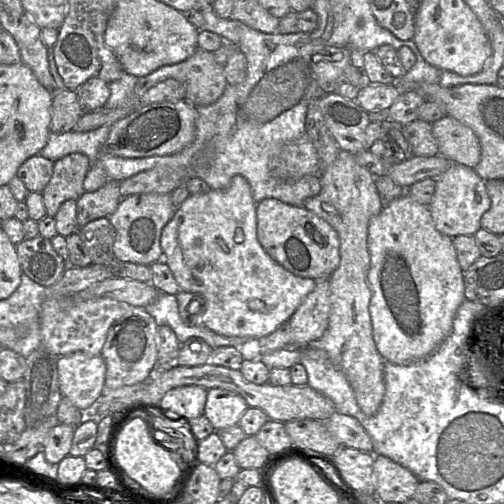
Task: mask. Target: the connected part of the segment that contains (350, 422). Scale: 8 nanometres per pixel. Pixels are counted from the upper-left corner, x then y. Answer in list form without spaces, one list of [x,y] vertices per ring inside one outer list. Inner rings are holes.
[[[335,412],[327,419],[327,427],[342,447],[372,453],[371,437],[356,418]]]

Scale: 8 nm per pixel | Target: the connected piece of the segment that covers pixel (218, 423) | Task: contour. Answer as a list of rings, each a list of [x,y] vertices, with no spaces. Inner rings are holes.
[[[224,388],[208,389],[204,416],[211,422],[214,432],[238,425],[247,409],[246,400],[237,392]]]

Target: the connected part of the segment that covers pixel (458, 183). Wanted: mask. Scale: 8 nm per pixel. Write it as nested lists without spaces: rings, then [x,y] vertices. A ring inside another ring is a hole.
[[[453,164],[436,179],[436,188],[431,203],[427,205],[436,229],[451,237],[472,235],[482,228],[481,218],[491,207],[491,199],[485,181],[470,167]]]

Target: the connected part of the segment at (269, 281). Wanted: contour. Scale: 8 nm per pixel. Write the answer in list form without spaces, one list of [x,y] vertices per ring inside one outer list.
[[[235,175],[231,179],[229,185],[224,189],[210,189],[207,193],[190,194],[190,196],[178,208],[176,208],[172,218],[164,226],[161,233],[160,244],[163,253],[162,261],[170,268],[180,290],[199,293],[205,298],[205,311],[202,315],[202,325],[224,336],[262,338],[271,334],[279,326],[290,319],[305,297],[313,291],[317,282],[311,278],[300,277],[292,274],[266,253],[257,238],[256,207],[257,203],[253,199],[248,181],[241,175]]]

